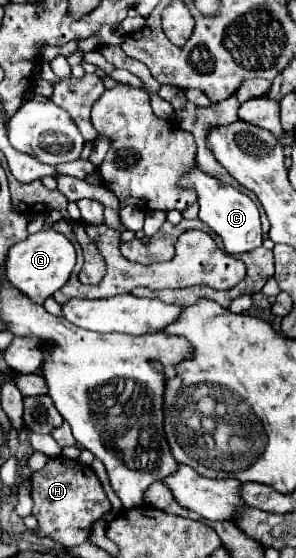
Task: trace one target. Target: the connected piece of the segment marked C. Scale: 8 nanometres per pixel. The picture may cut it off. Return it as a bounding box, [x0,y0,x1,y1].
[177,166,263,254]

